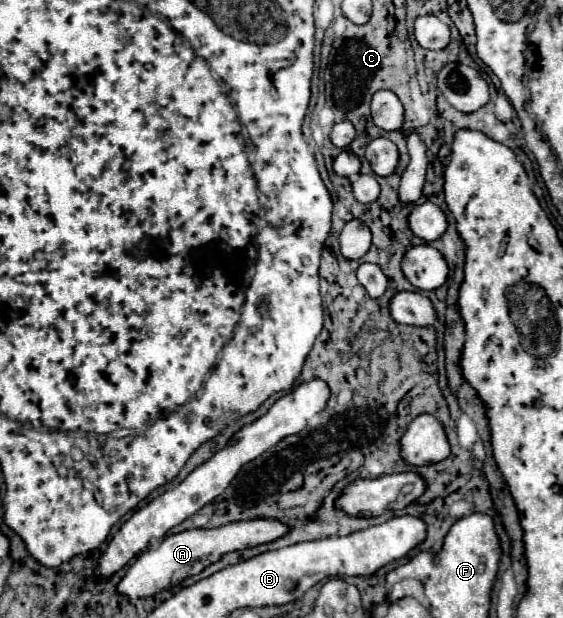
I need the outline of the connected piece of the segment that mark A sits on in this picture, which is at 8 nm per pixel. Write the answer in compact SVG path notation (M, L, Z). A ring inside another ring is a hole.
M260 518L260 520L250 520L250 522L232 522L220 528L212 528L212 530L186 530L180 534L170 534L156 548L148 548L136 558L136 562L128 568L124 578L118 582L116 590L130 598L144 598L162 590L170 590L176 584L180 584L184 578L194 576L202 572L206 566L214 564L222 554L272 542L284 536L286 530L288 528L278 520Z

